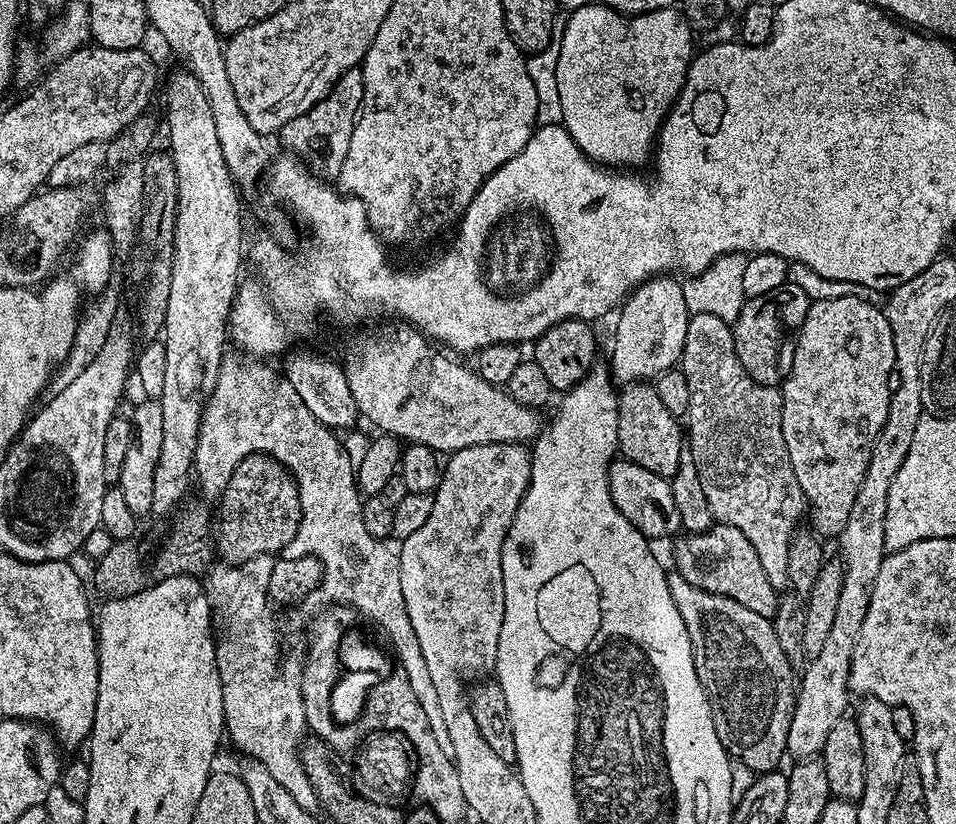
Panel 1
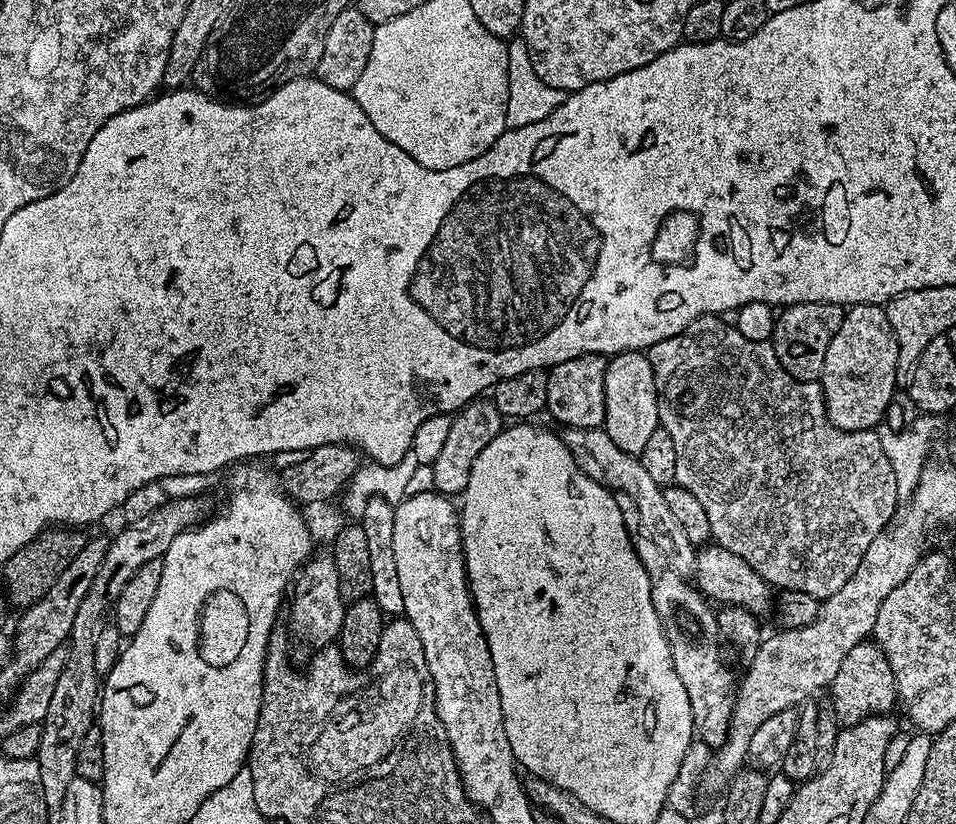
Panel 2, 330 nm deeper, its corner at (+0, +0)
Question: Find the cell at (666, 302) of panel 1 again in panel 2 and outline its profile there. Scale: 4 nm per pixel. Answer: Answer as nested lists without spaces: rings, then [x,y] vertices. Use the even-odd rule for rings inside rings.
[[[643,351],[618,352],[606,366],[606,418],[603,430],[626,454],[639,456],[650,434],[660,427],[658,394],[654,390],[654,370]]]

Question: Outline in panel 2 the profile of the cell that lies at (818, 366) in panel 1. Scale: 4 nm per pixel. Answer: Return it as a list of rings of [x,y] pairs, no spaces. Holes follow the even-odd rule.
[[[853,304],[847,309],[842,318],[842,326],[838,326],[838,334],[834,334],[834,338],[830,338],[830,346],[826,346],[826,360],[822,362],[822,374],[819,378],[820,391],[824,393],[824,415],[827,416],[828,422],[834,425],[838,430],[843,432],[866,432],[875,429],[887,412],[887,406],[894,400],[897,395],[896,379],[898,373],[896,367],[898,366],[898,342],[894,338],[894,334],[890,330],[890,322],[888,321],[887,311],[878,304]]]

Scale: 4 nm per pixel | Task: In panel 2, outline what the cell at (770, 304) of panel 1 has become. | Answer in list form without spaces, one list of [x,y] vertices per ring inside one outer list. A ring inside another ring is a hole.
[[[789,304],[777,315],[771,343],[778,362],[795,380],[819,381],[826,346],[830,346],[830,338],[838,334],[844,313],[845,309],[839,304]]]

